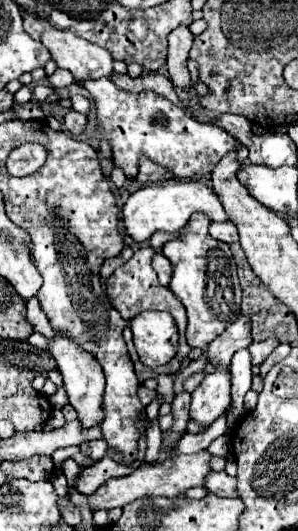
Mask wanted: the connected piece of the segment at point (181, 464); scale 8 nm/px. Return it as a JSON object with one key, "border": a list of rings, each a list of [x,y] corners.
{"border":[[[208,450],[196,452],[196,454],[178,454],[174,458],[168,458],[162,464],[154,464],[154,466],[140,466],[138,470],[134,470],[128,476],[122,478],[112,478],[108,482],[104,482],[92,496],[88,496],[92,510],[110,510],[110,508],[122,508],[138,498],[144,496],[166,496],[166,498],[178,498],[184,496],[186,490],[194,488],[194,486],[202,486],[206,476],[210,474],[210,458],[212,454]]]}

